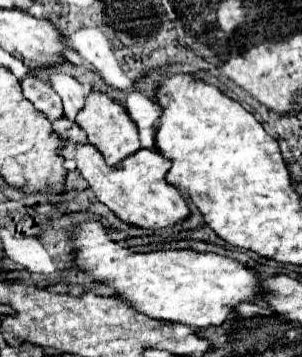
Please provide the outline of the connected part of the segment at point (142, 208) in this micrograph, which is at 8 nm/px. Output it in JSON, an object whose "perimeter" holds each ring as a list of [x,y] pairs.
{"perimeter":[[[66,145],[62,155],[72,157],[78,163],[78,173],[90,183],[90,189],[96,197],[124,223],[142,227],[142,229],[166,229],[178,221],[188,219],[190,207],[178,187],[166,181],[166,173],[170,171],[170,161],[162,157],[158,151],[140,149],[132,157],[124,159],[116,167],[108,167],[100,151],[92,145]]]}

